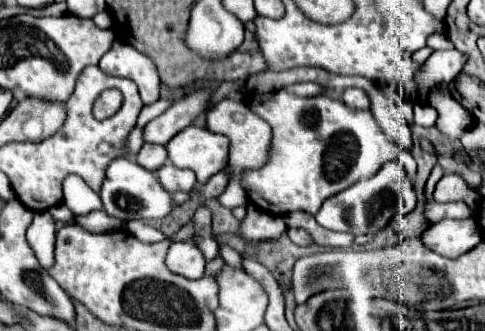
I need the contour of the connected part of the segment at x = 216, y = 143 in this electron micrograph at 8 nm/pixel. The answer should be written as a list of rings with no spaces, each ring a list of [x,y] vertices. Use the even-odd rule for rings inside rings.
[[[194,125],[174,135],[166,145],[170,161],[180,169],[192,169],[200,185],[228,165],[228,147],[230,141],[224,135]]]

